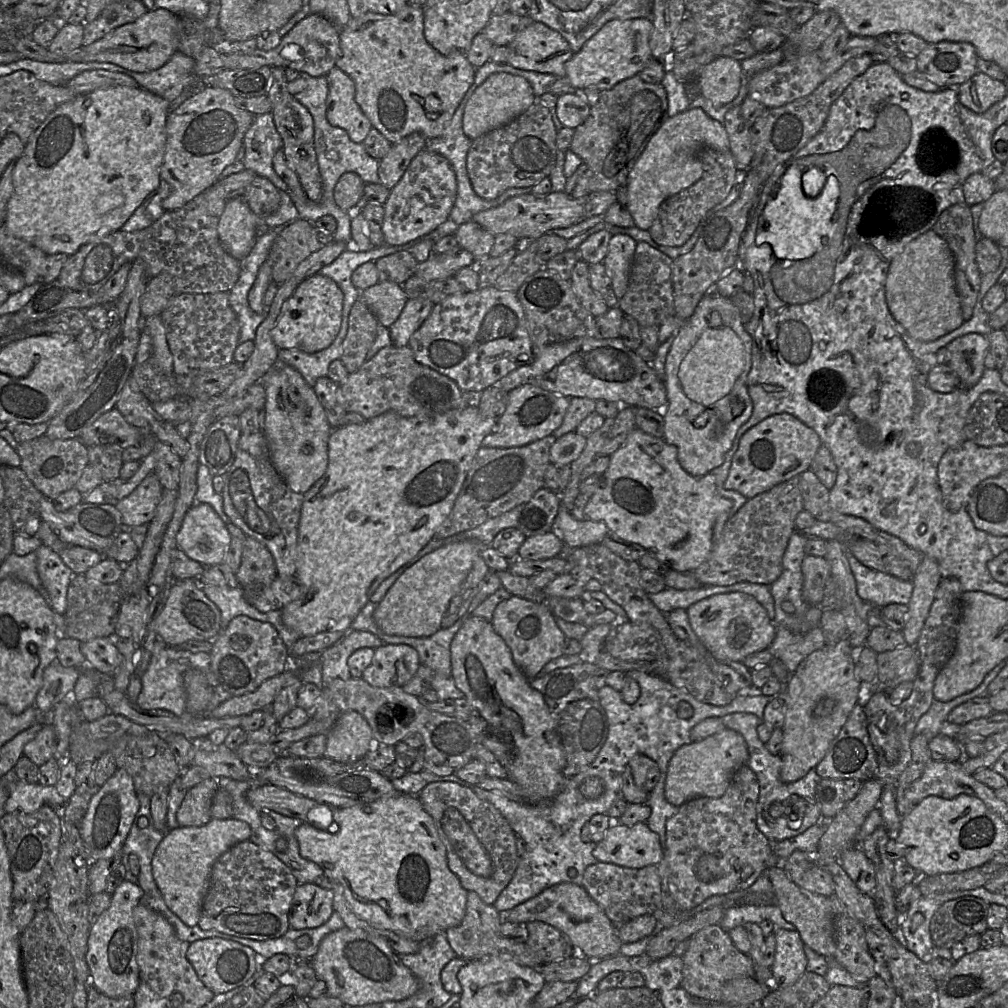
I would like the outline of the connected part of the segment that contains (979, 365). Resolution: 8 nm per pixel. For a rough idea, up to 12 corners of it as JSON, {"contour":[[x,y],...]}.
{"contour":[[986,335],[950,342],[948,365],[960,387],[977,384],[989,350]]}

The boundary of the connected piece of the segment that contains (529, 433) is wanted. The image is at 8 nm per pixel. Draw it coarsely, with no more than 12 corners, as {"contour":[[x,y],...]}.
{"contour":[[526,384],[508,392],[484,447],[551,435],[570,398]]}

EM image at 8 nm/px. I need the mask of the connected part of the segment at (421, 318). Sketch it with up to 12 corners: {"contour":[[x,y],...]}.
{"contour":[[408,299],[389,327],[392,345],[407,346],[434,305]]}

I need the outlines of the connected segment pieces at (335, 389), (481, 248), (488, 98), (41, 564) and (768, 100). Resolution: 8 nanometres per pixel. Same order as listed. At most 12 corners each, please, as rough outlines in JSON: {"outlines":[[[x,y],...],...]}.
{"outlines":[[[320,377],[313,390],[330,426],[339,427],[347,413],[339,384]],[[469,221],[458,225],[458,245],[476,262],[490,257],[495,235]],[[491,74],[467,101],[474,140],[537,101],[522,76]],[[51,548],[35,550],[44,597],[63,615],[75,574]],[[851,36],[829,60],[818,51],[755,73],[748,95],[776,108],[811,94],[877,37]]]}

